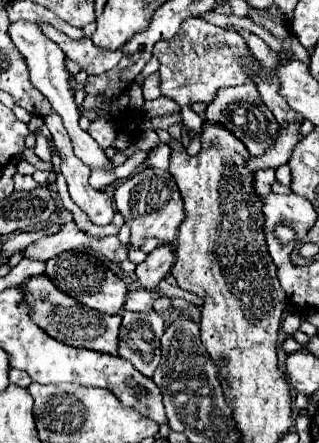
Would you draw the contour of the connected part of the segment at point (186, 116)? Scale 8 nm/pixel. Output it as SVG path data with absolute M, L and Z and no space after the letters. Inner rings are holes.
M186 105L181 108L182 122L197 135L202 131L202 124L204 122L200 115L197 115L192 109L191 105Z

